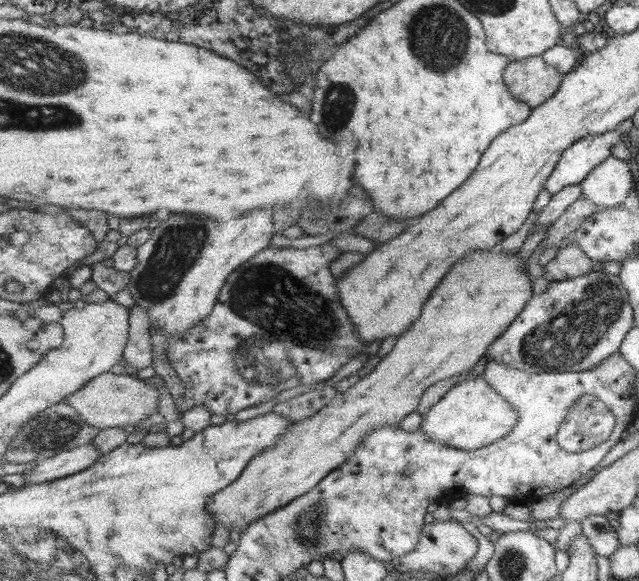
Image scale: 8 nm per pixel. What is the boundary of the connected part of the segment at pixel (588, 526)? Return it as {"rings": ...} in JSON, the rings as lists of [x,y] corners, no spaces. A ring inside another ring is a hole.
{"rings":[[[605,515],[587,517],[582,526],[586,537],[590,538],[590,545],[597,550],[598,556],[610,558],[612,553],[620,547],[618,534]]]}

